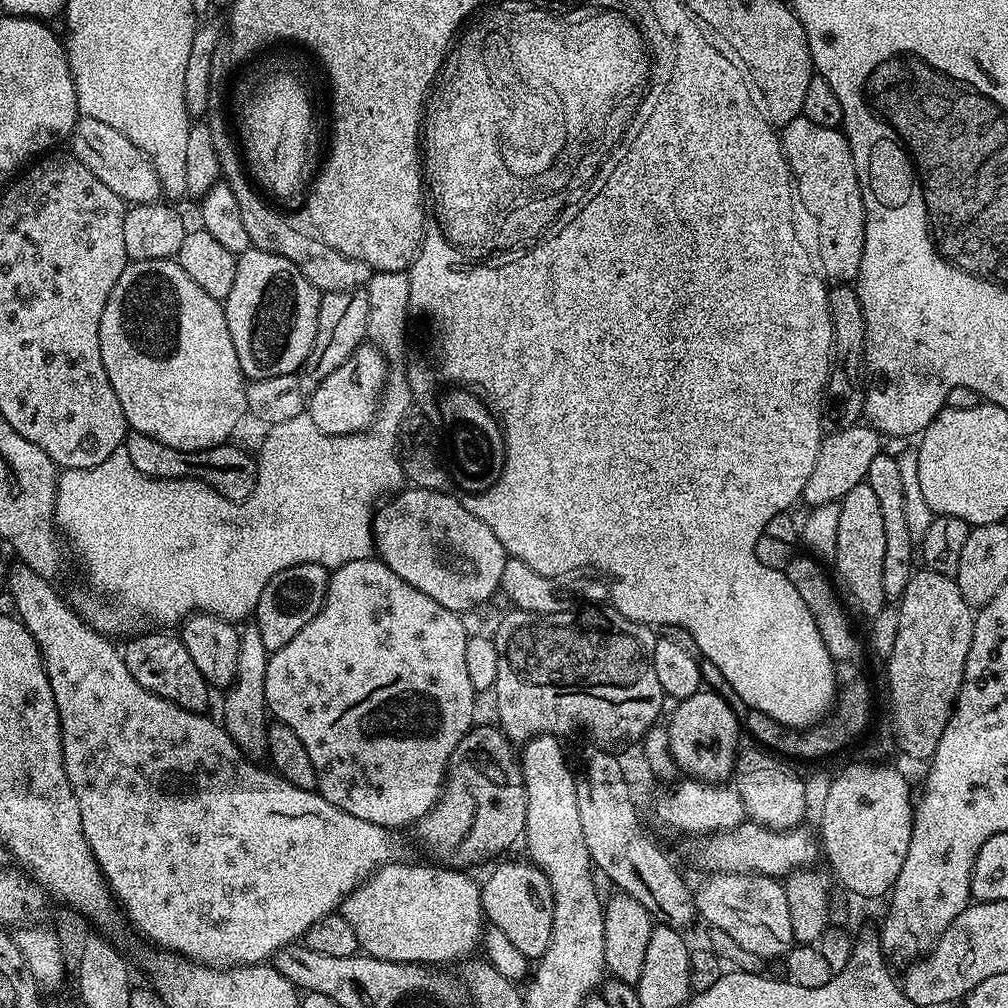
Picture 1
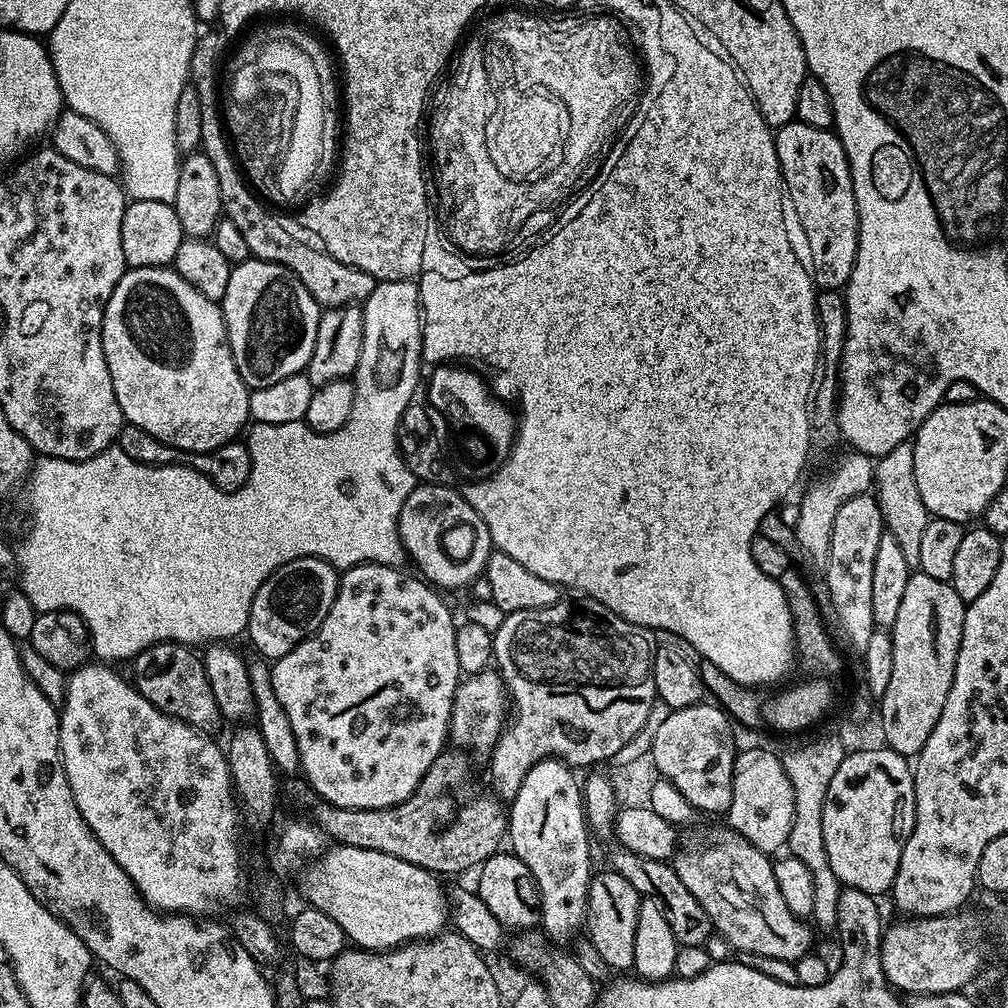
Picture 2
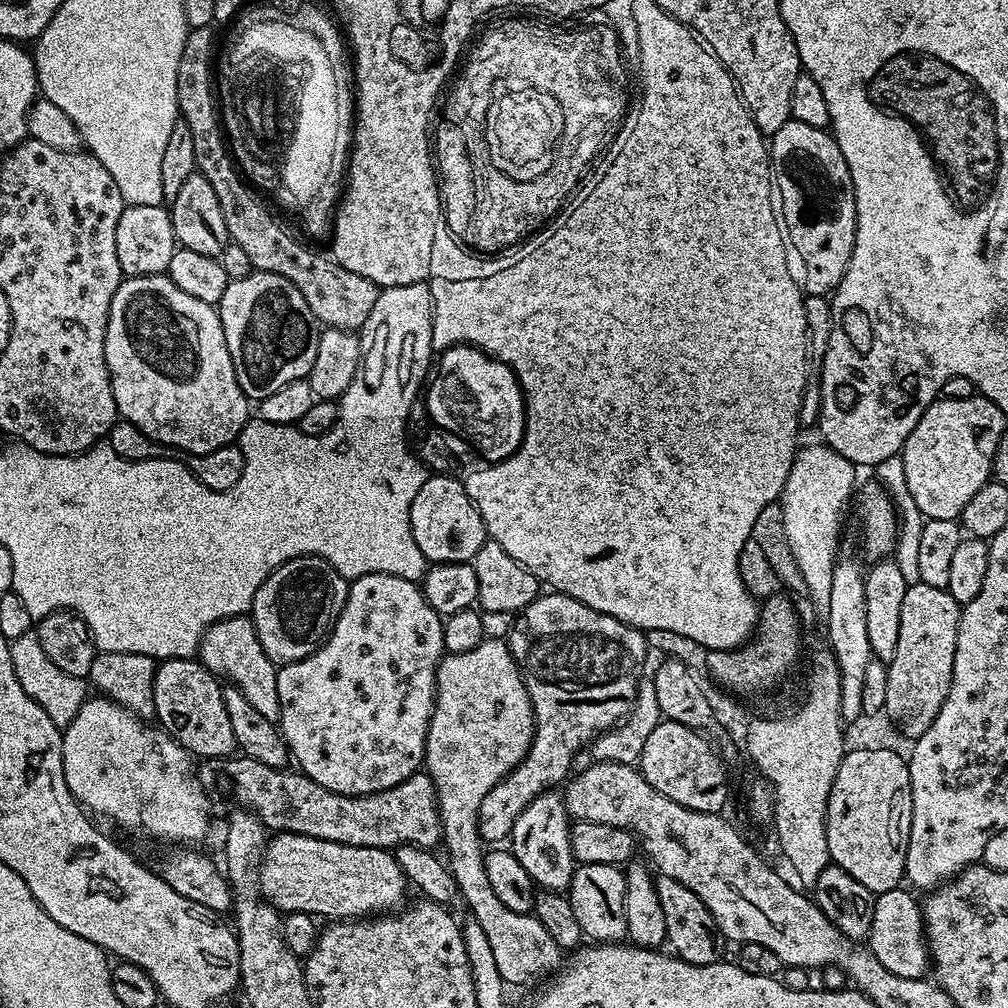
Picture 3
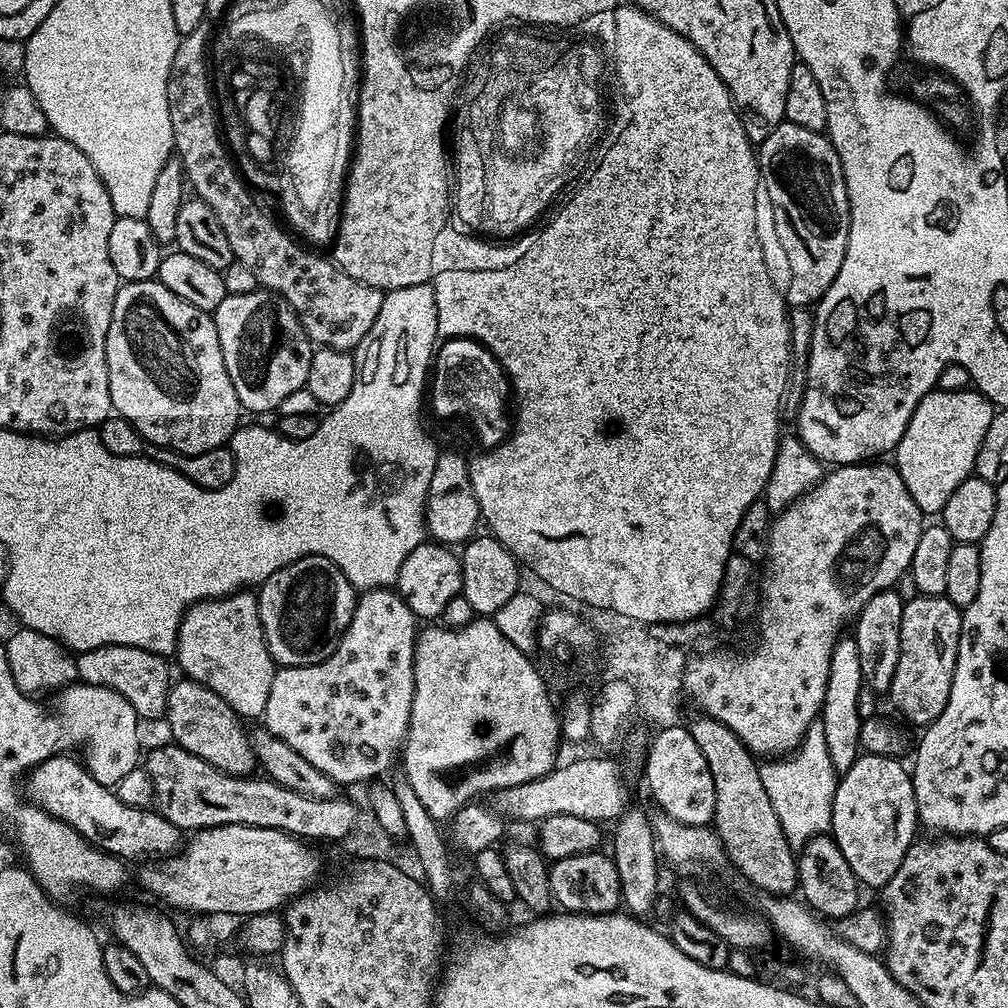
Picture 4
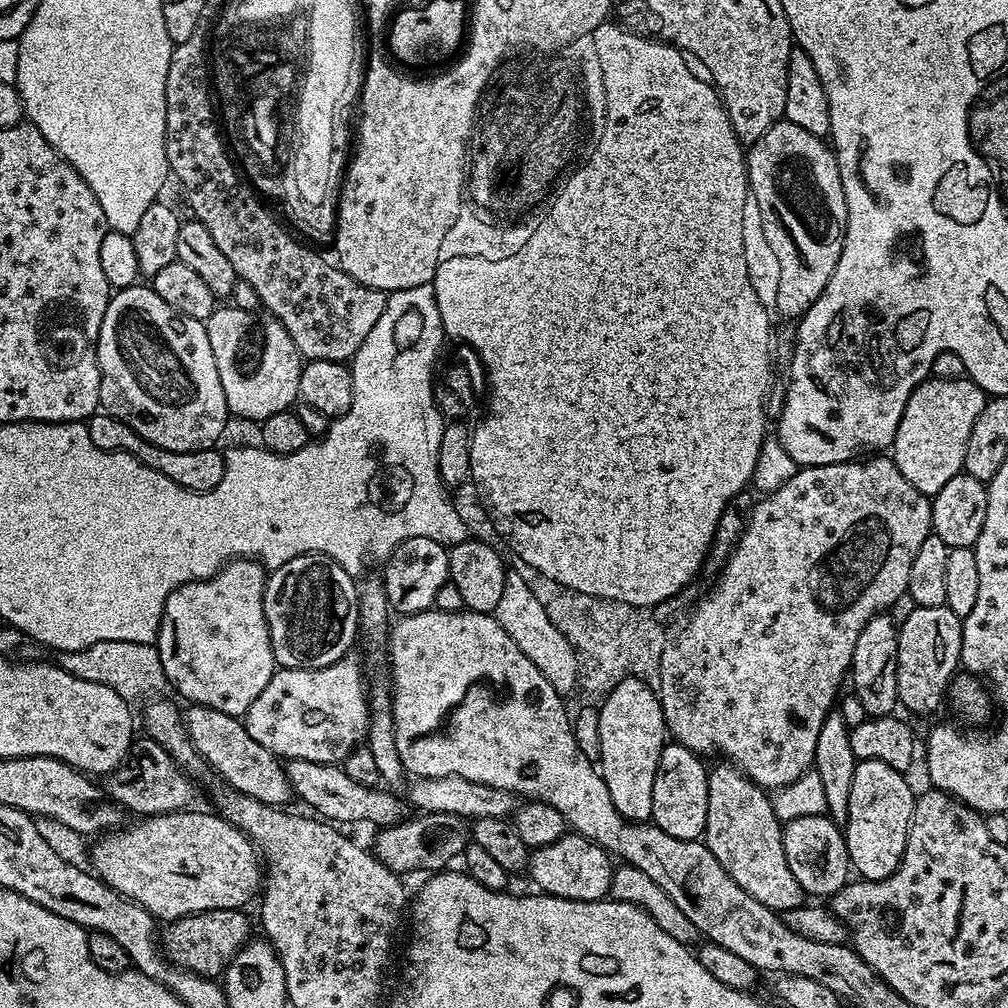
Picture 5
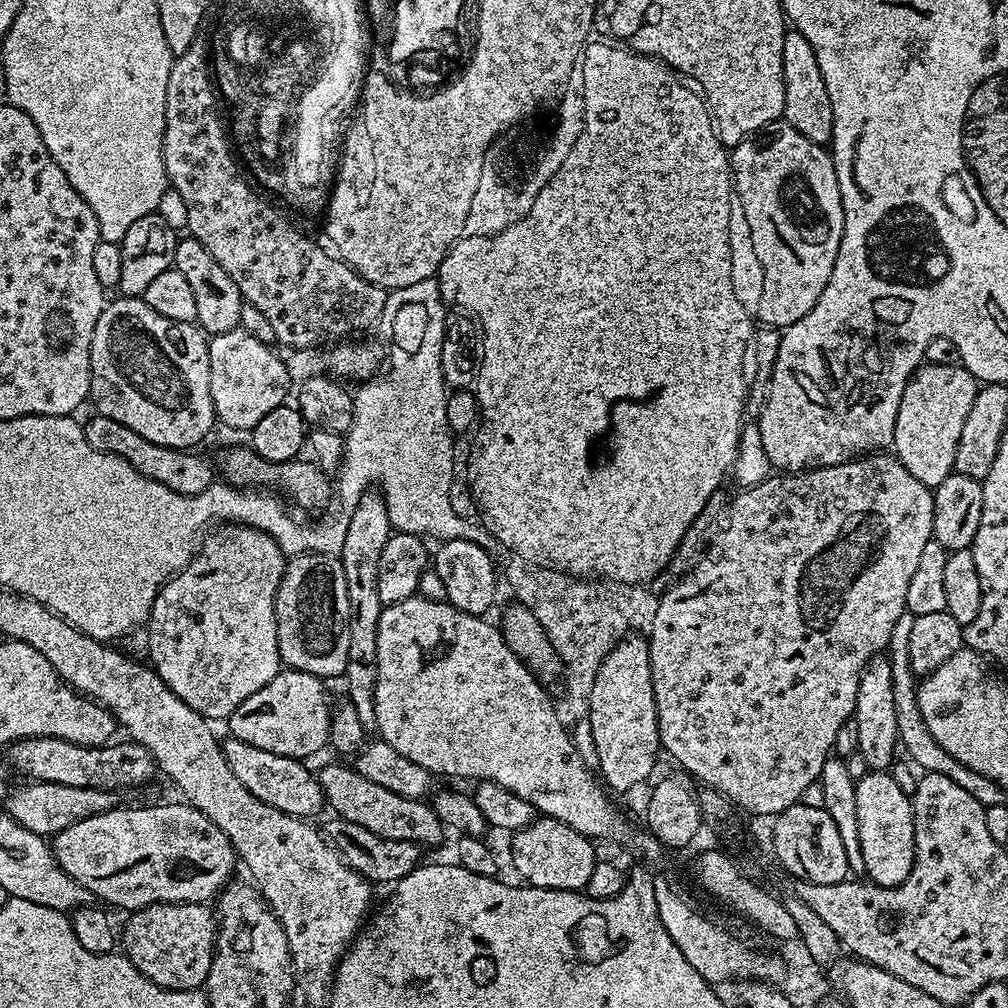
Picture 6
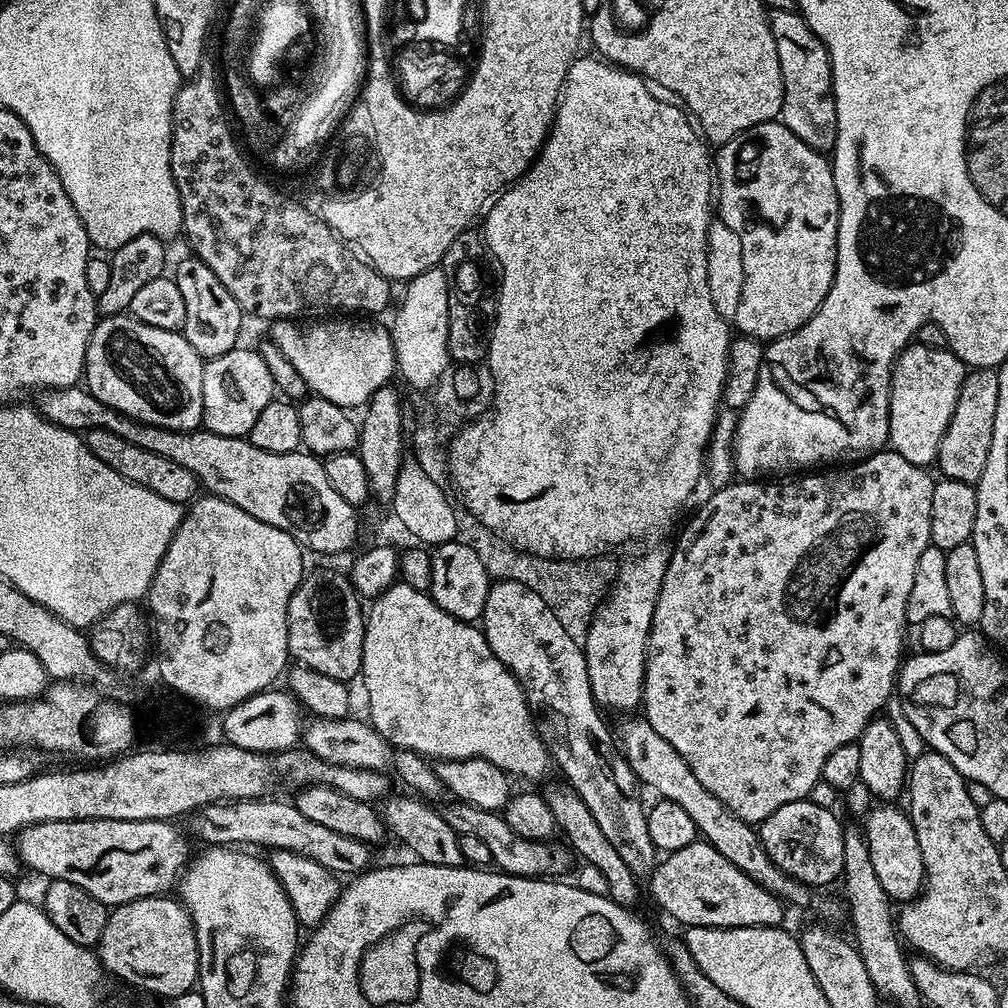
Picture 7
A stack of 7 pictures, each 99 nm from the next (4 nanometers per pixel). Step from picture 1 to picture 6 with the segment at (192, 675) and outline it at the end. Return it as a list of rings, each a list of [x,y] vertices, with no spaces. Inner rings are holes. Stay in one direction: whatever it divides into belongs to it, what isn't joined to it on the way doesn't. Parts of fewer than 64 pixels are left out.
[[[225,739],[222,744],[224,757],[234,770],[238,782],[254,794],[266,806],[274,806],[274,810],[282,810],[291,816],[312,818],[312,815],[321,807],[325,807],[324,791],[320,789],[320,781],[307,768],[304,760],[296,760],[293,756],[270,754],[270,750],[258,750],[258,746],[250,746],[241,740]]]

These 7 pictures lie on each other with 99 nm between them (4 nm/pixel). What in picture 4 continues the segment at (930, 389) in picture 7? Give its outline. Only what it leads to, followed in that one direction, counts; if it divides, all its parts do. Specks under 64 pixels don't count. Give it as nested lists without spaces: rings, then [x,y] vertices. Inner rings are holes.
[[[971,387],[933,390],[918,402],[902,438],[896,443],[894,466],[900,471],[906,490],[910,490],[910,498],[918,502],[921,512],[943,513],[950,494],[954,494],[964,479],[975,473],[978,450],[982,438],[986,438],[993,411],[992,401]]]

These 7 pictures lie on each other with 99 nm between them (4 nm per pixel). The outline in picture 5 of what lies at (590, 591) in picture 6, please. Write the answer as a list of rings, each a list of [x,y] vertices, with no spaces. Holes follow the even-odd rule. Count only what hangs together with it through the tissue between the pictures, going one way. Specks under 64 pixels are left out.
[[[534,567],[521,569],[519,573],[545,608],[550,622],[565,635],[576,652],[579,660],[578,695],[582,703],[599,705],[608,691],[626,676],[652,678],[659,673],[666,636],[660,633],[651,611],[584,594],[582,590],[574,590],[574,586],[562,586],[562,582],[546,578]]]

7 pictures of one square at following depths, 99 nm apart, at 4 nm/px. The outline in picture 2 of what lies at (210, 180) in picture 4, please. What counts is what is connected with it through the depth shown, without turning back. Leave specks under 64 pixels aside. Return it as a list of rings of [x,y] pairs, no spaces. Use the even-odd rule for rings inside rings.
[[[215,31],[208,32],[205,36],[203,33],[196,41],[190,69],[190,84],[198,90],[198,102],[202,102],[200,148],[210,158],[210,162],[214,162],[214,171],[218,174],[218,190],[222,190],[223,215],[230,222],[234,222],[234,226],[238,226],[246,246],[250,246],[250,257],[286,266],[286,270],[295,274],[302,286],[310,290],[321,309],[343,308],[367,300],[378,283],[373,276],[366,274],[366,270],[358,270],[354,266],[338,262],[338,258],[334,258],[315,243],[312,245],[304,240],[296,240],[295,234],[267,208],[269,205],[250,187],[230,147],[226,124],[218,104],[216,108],[216,79],[220,76],[220,55],[224,52],[226,36],[223,31]]]

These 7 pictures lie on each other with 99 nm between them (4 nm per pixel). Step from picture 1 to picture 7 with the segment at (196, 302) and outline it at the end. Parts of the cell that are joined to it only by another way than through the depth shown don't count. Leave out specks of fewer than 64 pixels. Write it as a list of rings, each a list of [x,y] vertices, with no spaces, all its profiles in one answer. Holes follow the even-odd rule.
[[[121,314],[103,317],[92,331],[84,359],[83,379],[87,391],[92,392],[98,402],[130,418],[170,430],[194,432],[201,427],[204,419],[202,374],[205,363],[205,357],[200,356],[190,342],[186,342],[183,331],[158,330],[158,326],[146,326],[146,322],[138,322],[130,314]]]

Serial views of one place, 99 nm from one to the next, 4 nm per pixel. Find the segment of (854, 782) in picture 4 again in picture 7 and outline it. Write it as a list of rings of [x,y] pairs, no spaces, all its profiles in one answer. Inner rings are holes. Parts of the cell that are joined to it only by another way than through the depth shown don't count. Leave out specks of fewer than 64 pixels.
[[[880,802],[867,813],[865,824],[870,862],[874,866],[874,874],[878,874],[878,882],[882,882],[882,890],[893,901],[907,902],[916,899],[924,887],[924,863],[922,850],[918,846],[916,827],[912,825],[912,818],[903,807],[892,802]]]

